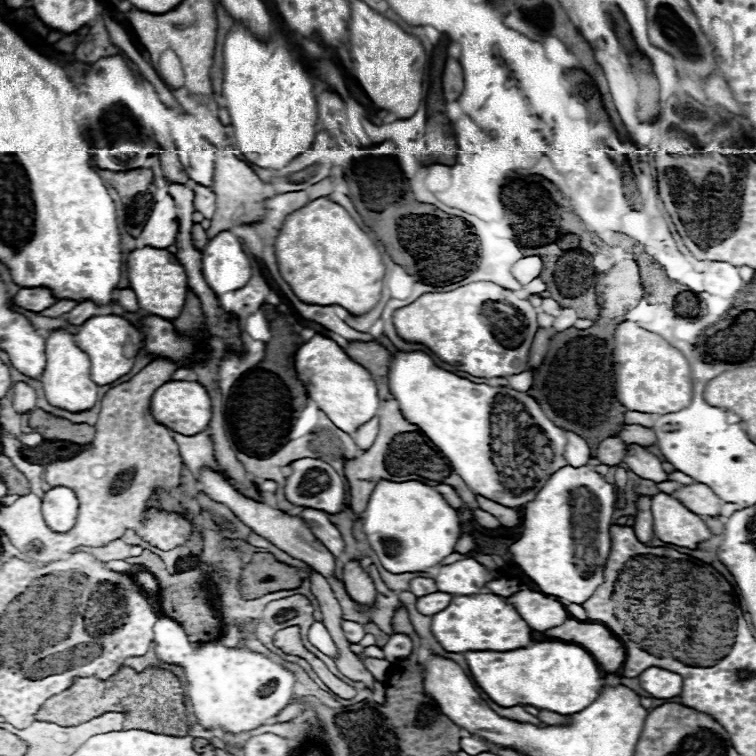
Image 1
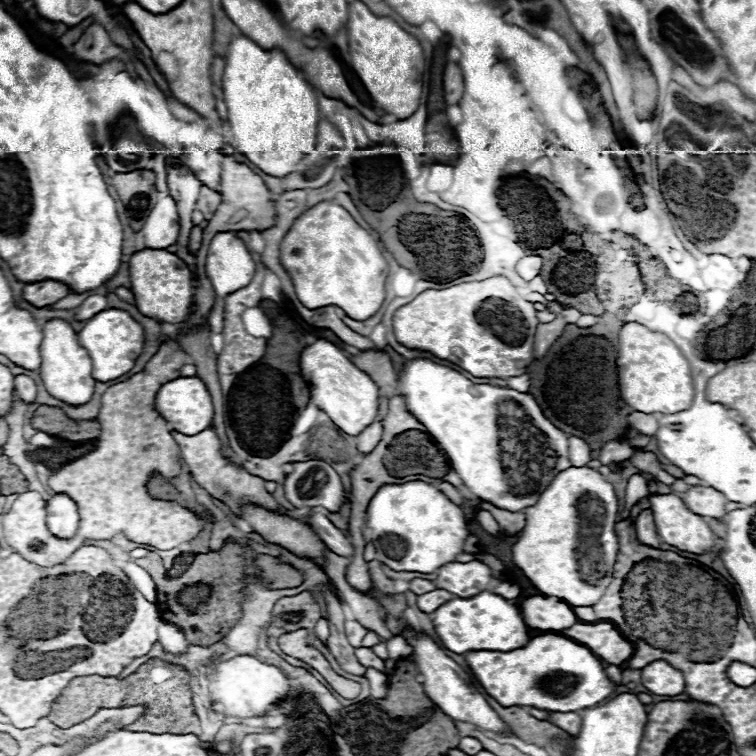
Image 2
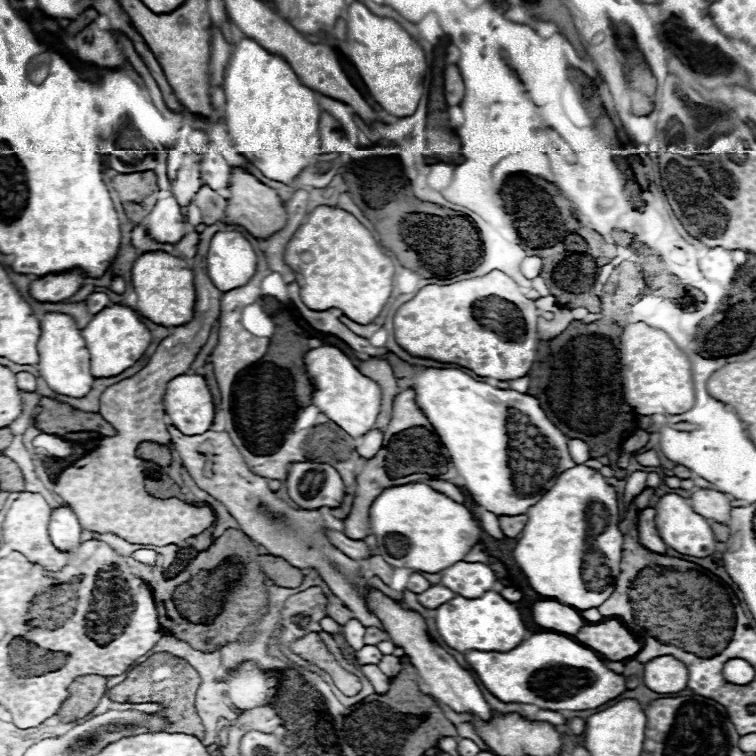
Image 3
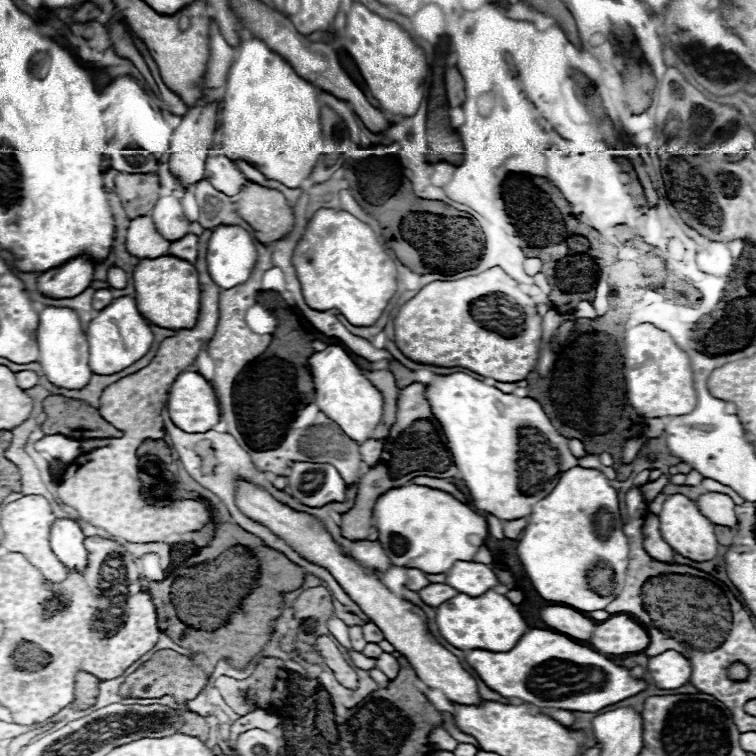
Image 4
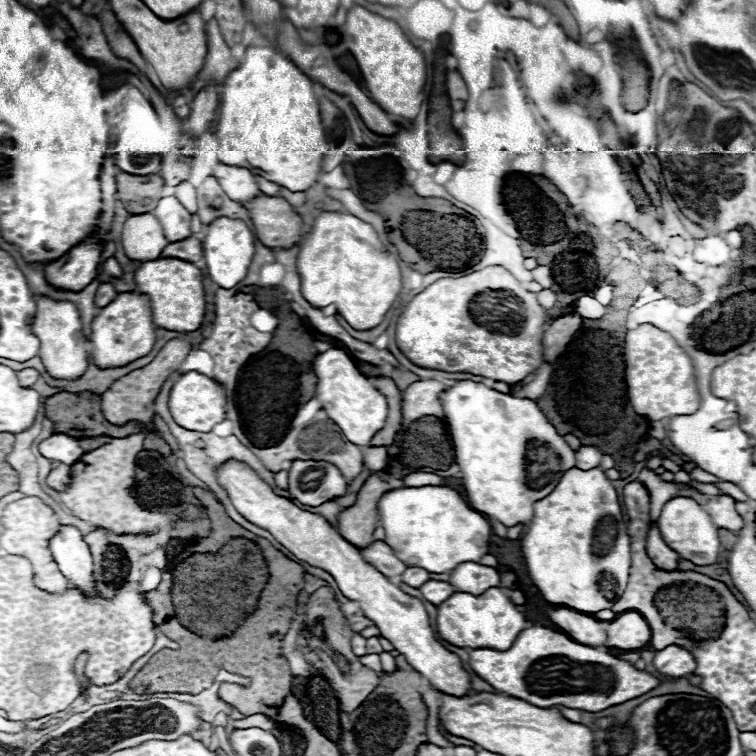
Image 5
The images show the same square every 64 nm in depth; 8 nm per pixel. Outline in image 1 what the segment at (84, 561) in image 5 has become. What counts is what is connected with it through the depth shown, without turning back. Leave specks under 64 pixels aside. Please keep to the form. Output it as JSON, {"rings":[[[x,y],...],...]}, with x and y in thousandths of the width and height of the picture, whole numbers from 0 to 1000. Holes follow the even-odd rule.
{"rings":[[[77,643],[58,653],[56,680],[71,704],[90,704],[103,685],[103,659],[93,646]]]}

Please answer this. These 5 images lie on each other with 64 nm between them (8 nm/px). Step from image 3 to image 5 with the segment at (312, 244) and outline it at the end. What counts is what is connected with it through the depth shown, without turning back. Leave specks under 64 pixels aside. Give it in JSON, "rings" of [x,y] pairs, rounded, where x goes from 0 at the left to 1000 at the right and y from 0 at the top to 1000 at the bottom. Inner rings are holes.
{"rings":[[[426,280],[418,291],[402,320],[397,323],[394,333],[394,362],[399,370],[399,389],[415,407],[429,407],[437,402],[447,405],[447,415],[468,434],[468,437],[492,437],[497,434],[521,397],[532,386],[532,360],[526,352],[526,341],[511,331],[503,320],[497,304],[468,288],[466,283],[447,283],[447,280]]]}

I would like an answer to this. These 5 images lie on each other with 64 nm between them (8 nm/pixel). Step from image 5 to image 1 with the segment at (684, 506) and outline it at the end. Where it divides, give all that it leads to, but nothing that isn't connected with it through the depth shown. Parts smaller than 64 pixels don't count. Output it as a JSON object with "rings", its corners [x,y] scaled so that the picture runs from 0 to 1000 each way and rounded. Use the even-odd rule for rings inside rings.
{"rings":[[[868,653],[860,659],[865,683],[865,706],[881,720],[921,728],[929,717],[942,712],[931,688],[913,677],[899,661],[886,653]]]}

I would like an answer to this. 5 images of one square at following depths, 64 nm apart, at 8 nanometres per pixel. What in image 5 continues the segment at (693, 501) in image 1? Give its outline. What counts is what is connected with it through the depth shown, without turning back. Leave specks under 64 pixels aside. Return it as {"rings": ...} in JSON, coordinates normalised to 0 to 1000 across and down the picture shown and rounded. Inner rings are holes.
{"rings":[[[944,656],[939,664],[931,669],[931,675],[939,680],[942,690],[950,698],[966,701],[966,704],[979,704],[984,698],[981,683],[971,672],[971,659],[966,656]]]}

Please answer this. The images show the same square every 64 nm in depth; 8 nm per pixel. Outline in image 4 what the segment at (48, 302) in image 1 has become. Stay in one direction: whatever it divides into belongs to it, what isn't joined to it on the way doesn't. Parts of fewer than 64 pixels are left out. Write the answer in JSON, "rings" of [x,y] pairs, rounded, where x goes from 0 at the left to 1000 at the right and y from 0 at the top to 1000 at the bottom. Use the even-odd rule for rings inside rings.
{"rings":[[[101,339],[79,354],[66,354],[50,368],[50,378],[61,392],[90,394],[111,386],[124,370],[124,347],[116,339]]]}

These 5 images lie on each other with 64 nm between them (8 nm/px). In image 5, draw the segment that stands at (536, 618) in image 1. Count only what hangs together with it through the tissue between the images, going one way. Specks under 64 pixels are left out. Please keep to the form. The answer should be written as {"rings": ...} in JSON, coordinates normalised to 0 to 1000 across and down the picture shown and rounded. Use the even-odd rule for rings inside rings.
{"rings":[[[735,804],[728,810],[728,820],[743,831],[757,847],[780,857],[796,857],[804,847],[799,836],[799,823],[786,815],[767,812],[754,804]]]}

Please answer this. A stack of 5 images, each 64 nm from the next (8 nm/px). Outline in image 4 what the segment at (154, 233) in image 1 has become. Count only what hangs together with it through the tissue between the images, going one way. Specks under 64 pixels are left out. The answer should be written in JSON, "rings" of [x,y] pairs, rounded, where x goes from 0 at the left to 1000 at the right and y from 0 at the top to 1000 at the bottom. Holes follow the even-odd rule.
{"rings":[[[217,259],[206,267],[206,272],[198,280],[209,307],[220,317],[238,317],[238,312],[249,310],[249,296],[251,291],[246,288],[238,265],[233,259]]]}

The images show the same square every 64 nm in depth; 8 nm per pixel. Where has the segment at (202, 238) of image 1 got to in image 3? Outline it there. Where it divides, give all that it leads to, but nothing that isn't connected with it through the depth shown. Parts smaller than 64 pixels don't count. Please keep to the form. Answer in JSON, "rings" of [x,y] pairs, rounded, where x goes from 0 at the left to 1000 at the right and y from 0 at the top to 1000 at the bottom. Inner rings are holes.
{"rings":[[[251,307],[238,320],[233,320],[233,331],[238,333],[241,341],[257,341],[259,325],[262,325],[262,307]]]}

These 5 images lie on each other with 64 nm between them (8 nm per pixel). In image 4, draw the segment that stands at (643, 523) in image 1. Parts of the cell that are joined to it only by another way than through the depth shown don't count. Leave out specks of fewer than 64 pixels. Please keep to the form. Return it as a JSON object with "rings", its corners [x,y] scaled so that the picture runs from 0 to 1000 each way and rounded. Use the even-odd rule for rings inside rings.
{"rings":[[[860,680],[854,683],[854,690],[852,690],[852,728],[865,738],[865,741],[873,741],[878,746],[889,746],[892,743],[892,728],[878,717],[876,706],[873,706],[873,698],[870,698],[870,683]]]}

